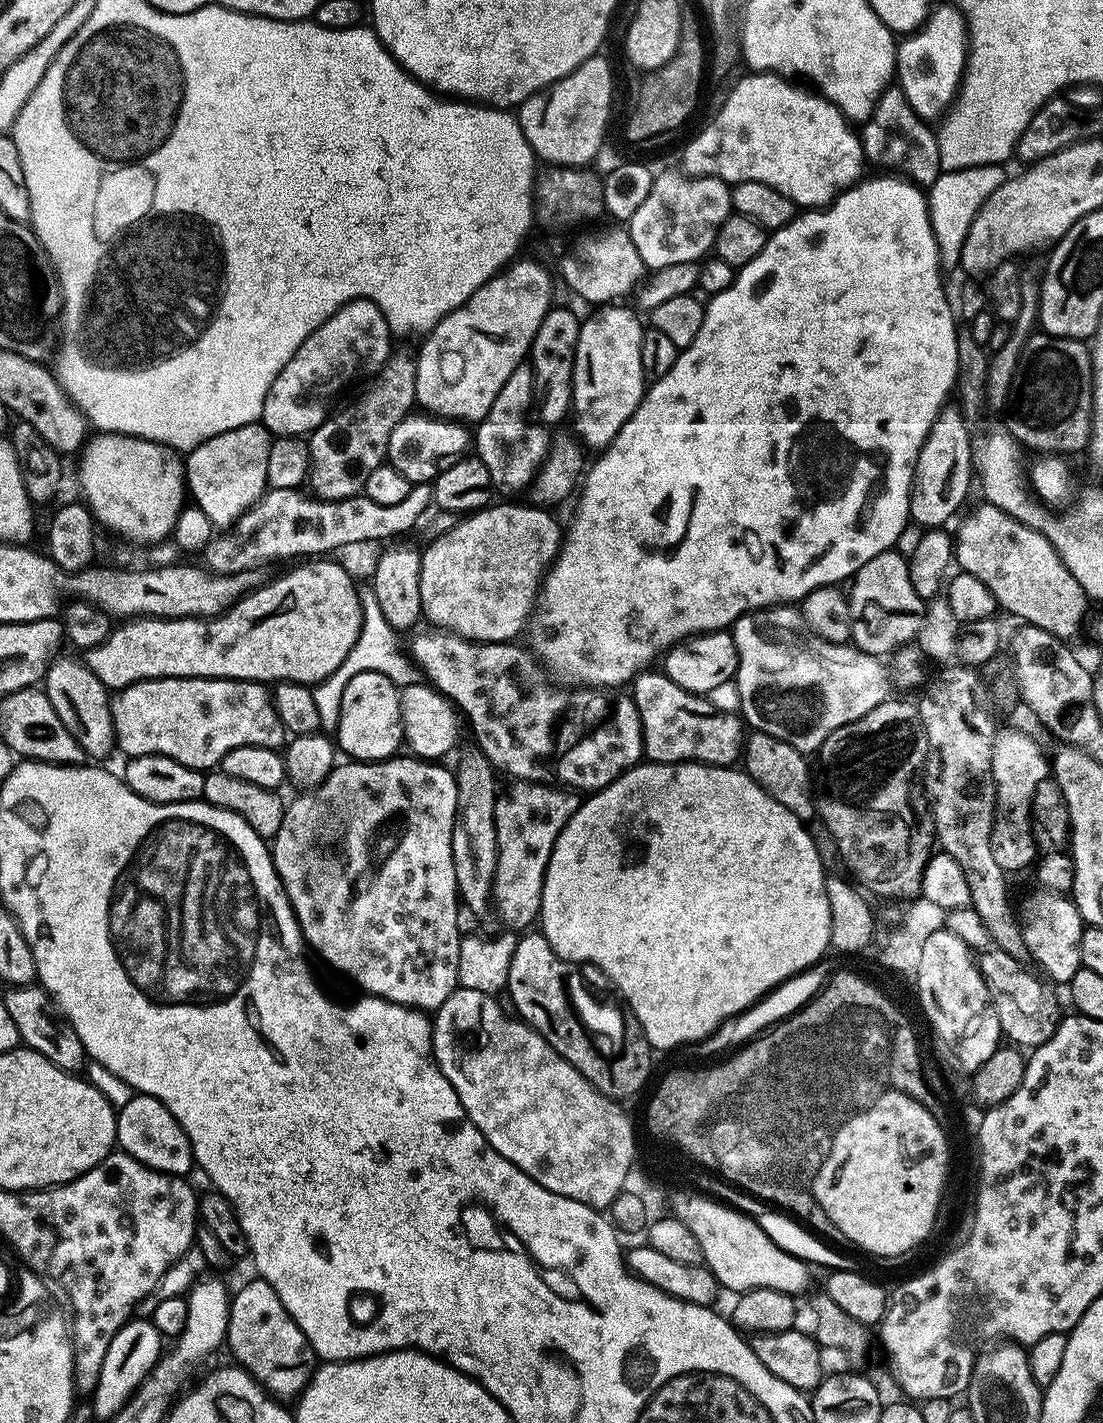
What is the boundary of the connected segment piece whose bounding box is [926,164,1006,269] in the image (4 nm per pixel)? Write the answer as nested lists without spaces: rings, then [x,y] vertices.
[[[987,164],[949,172],[941,171],[939,178],[927,189],[930,226],[934,230],[940,262],[945,269],[955,269],[959,265],[962,242],[966,242],[966,234],[970,234],[970,222],[974,222],[978,210],[982,210],[986,198],[990,198],[990,194],[994,194],[994,190],[998,190],[998,186],[1004,184],[1004,170],[1001,165]]]

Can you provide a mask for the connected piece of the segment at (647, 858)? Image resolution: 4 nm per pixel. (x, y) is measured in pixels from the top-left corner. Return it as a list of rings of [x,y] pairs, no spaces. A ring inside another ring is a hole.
[[[641,762],[635,768],[622,773],[614,782],[610,782],[610,786],[599,788],[597,792],[593,792],[587,798],[581,799],[578,810],[574,810],[570,822],[566,822],[566,826],[558,834],[558,838],[554,842],[554,850],[550,854],[550,862],[546,866],[546,874],[544,875],[538,928],[550,942],[550,946],[559,960],[565,962],[573,960],[576,964],[584,964],[589,960],[590,963],[597,964],[612,979],[613,986],[624,995],[624,1000],[628,1003],[629,1010],[636,1015],[634,1017],[635,1023],[642,1026],[645,1038],[656,1050],[660,1050],[660,1048],[680,1048],[683,1044],[696,1044],[699,1040],[707,1041],[728,1019],[746,1011],[757,1000],[763,999],[773,988],[783,983],[784,980],[788,980],[804,969],[808,969],[812,965],[823,961],[826,956],[824,951],[829,951],[832,942],[832,935],[830,934],[830,898],[826,898],[826,869],[818,858],[818,850],[814,850],[814,842],[811,834],[808,833],[805,821],[798,819],[782,802],[771,796],[765,788],[758,786],[758,782],[754,782],[748,777],[747,772],[739,767],[693,763],[653,764],[651,762]]]

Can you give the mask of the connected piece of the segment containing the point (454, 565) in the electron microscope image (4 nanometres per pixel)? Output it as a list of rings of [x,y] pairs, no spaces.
[[[493,503],[487,508],[481,508],[479,512],[473,512],[457,519],[452,527],[441,531],[440,537],[420,554],[420,593],[422,594],[422,616],[425,621],[429,620],[429,625],[445,632],[455,632],[457,636],[465,636],[468,640],[479,640],[486,644],[503,644],[517,639],[516,635],[523,630],[533,619],[538,608],[538,601],[542,593],[542,585],[545,582],[546,573],[555,563],[560,555],[562,543],[562,524],[551,516],[551,511],[540,506],[529,506],[524,504],[499,504]]]

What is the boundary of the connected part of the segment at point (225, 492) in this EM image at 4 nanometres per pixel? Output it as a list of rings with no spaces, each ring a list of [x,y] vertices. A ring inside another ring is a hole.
[[[263,423],[238,426],[226,434],[214,434],[204,439],[202,446],[187,453],[183,461],[187,491],[195,507],[210,518],[217,529],[224,530],[235,524],[236,519],[264,495],[268,488],[266,462],[270,462],[270,446],[274,436],[263,428]]]

